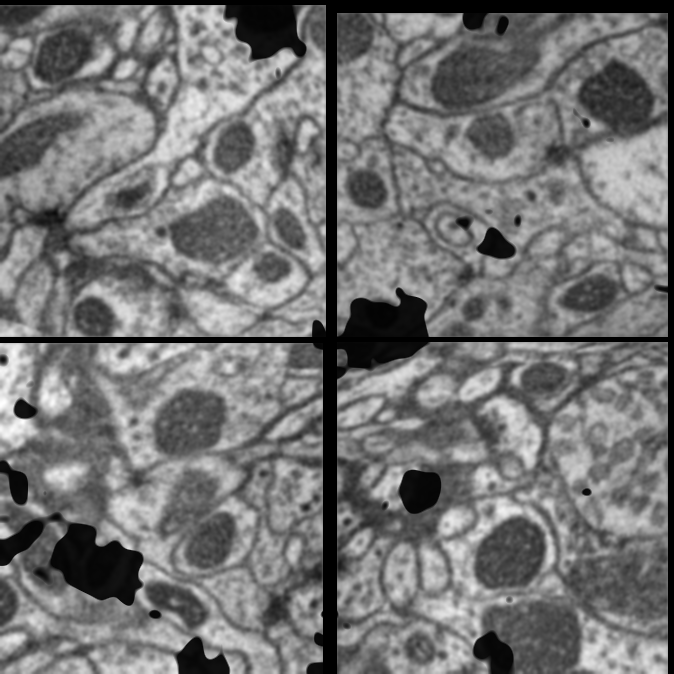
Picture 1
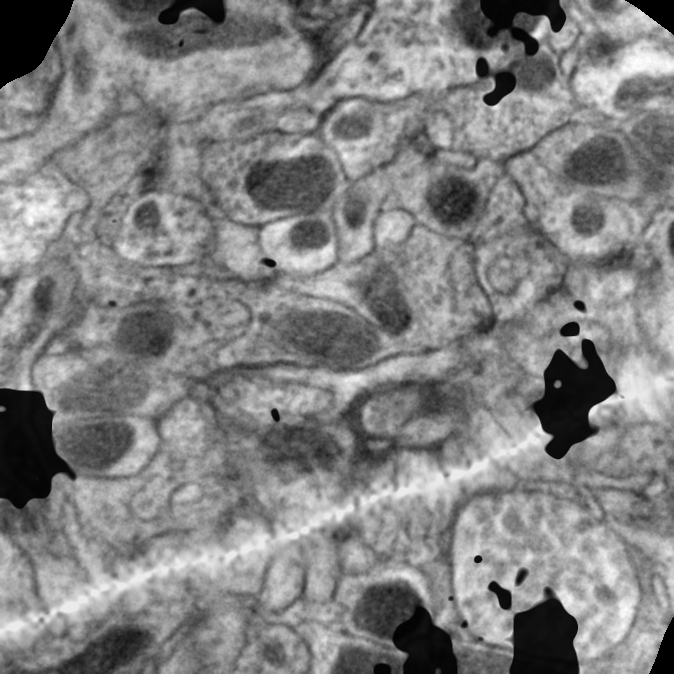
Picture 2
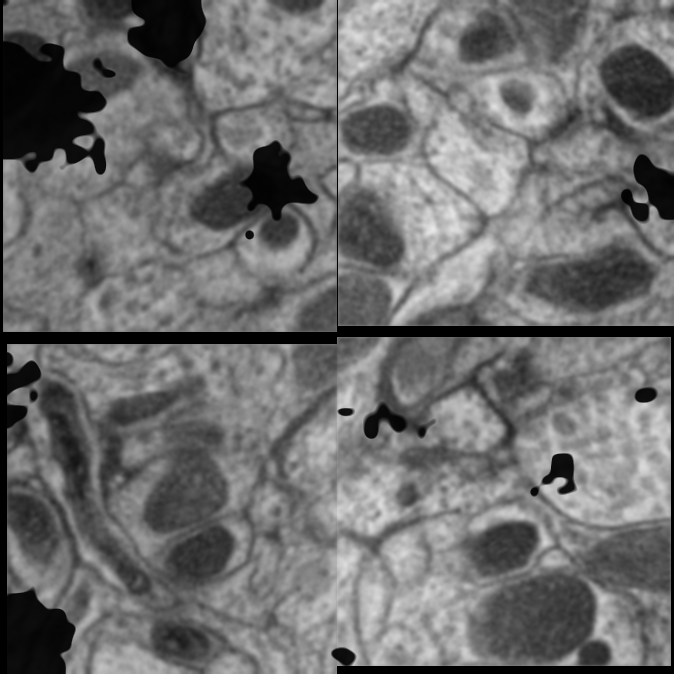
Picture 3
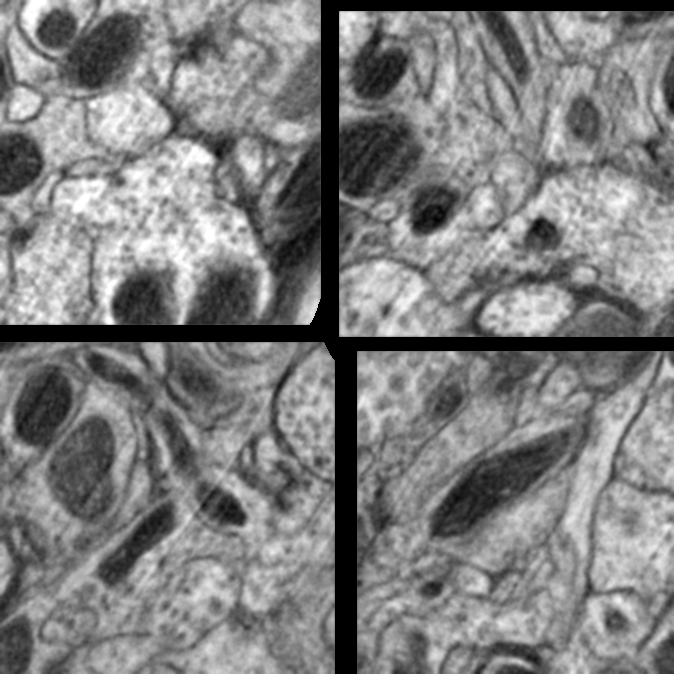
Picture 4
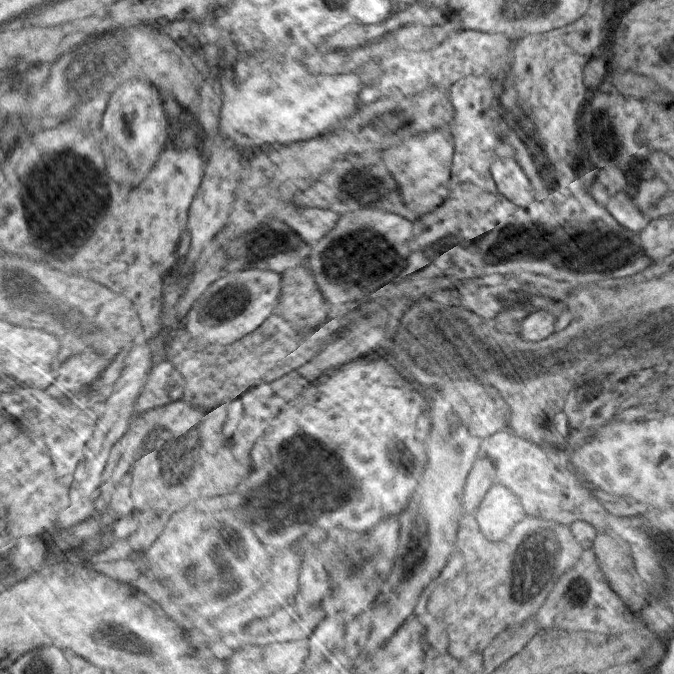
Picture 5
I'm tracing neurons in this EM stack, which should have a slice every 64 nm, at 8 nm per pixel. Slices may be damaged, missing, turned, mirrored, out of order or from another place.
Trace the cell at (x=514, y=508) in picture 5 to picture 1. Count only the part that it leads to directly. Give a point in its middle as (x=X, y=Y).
(x=457, y=521)

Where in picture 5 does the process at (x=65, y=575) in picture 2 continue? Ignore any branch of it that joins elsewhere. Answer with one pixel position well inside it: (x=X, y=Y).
(x=286, y=660)

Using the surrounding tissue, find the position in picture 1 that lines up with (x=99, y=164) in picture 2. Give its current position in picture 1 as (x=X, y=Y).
(x=16, y=285)

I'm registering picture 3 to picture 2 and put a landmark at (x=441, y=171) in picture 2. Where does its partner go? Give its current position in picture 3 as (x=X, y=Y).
(x=346, y=116)

